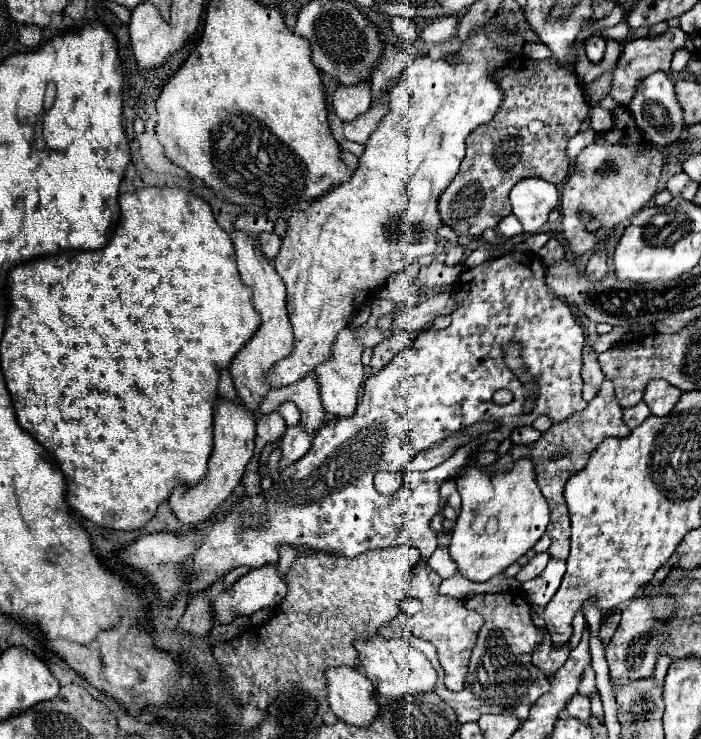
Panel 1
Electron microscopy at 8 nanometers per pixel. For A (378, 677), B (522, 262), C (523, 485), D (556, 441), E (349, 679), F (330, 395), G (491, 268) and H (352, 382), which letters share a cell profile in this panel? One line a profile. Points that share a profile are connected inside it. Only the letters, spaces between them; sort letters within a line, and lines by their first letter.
A
B G
C
D
E
F H

